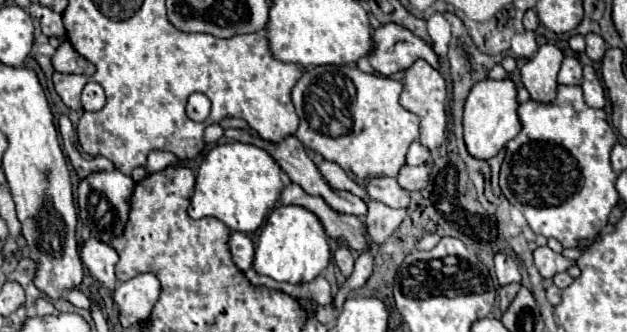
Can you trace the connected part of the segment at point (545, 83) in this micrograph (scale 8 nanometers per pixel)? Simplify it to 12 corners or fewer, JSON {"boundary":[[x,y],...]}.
{"boundary":[[542,45],[520,69],[522,85],[540,103],[556,97],[562,51]]}

